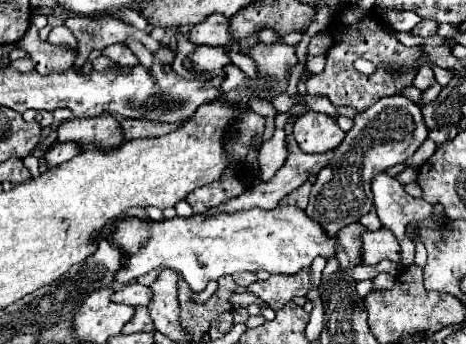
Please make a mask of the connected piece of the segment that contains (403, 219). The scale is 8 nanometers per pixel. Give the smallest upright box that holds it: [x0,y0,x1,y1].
[372,174,448,267]

